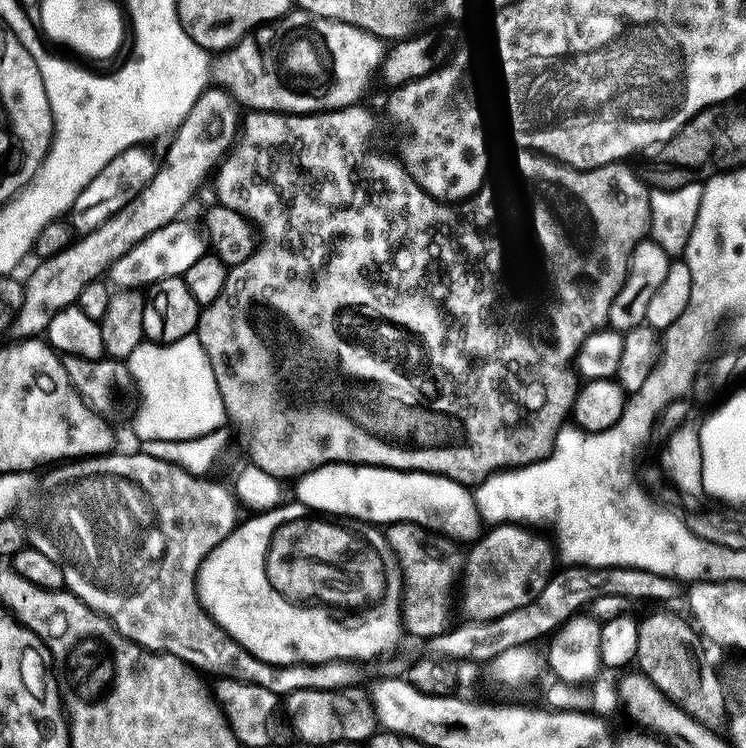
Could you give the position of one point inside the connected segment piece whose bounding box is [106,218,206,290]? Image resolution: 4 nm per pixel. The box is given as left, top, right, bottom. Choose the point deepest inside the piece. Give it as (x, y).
(172, 249)

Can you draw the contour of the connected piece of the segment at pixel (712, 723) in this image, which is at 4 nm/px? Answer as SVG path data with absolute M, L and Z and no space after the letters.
M658 610L643 616L638 622L638 654L635 661L639 669L656 686L696 721L712 731L725 727L728 712L724 688L705 652L704 642L691 623L682 615Z

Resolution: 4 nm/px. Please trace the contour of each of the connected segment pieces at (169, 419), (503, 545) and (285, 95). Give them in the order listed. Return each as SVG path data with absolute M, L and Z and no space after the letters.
M195 334L183 336L169 344L163 342L142 342L126 357L128 372L132 375L134 392L140 395L140 405L132 420L132 432L140 442L145 440L185 440L198 438L211 432L219 432L226 424L226 413L218 382L202 344Z
M518 524L489 527L467 549L462 573L464 616L469 620L493 620L518 606L526 606L550 582L558 568L558 552L551 539L543 540L539 531Z
M293 10L286 15L271 20L268 24L259 24L254 31L249 32L236 43L232 48L225 48L211 61L210 64L210 80L217 88L223 88L225 92L229 92L232 99L237 105L243 106L245 109L255 110L258 112L287 112L289 114L307 114L310 112L331 112L337 108L351 108L361 103L360 95L368 88L372 76L380 69L380 63L384 60L386 48L385 45L374 34L370 34L366 30L362 30L358 26L350 26L343 24L337 20L327 20L321 16L311 16L309 12Z

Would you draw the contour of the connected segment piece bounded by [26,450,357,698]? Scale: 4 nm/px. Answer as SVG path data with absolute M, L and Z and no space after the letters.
M118 450L113 454L98 456L81 464L84 464L80 468L81 476L72 476L69 480L54 485L45 494L44 505L41 506L36 521L32 525L31 523L27 525L27 543L31 547L42 550L46 558L58 562L58 566L62 566L64 588L76 595L83 604L106 617L128 640L133 640L139 648L147 648L150 652L165 652L182 658L201 673L217 672L215 675L220 678L250 682L254 686L266 686L266 690L270 690L278 698L287 698L290 693L298 690L336 690L341 687L340 676L355 674L357 668L355 663L338 660L331 660L329 664L288 664L284 668L270 662L262 662L254 658L254 654L247 652L241 644L234 642L234 638L230 638L226 630L219 628L214 618L200 605L200 595L196 592L196 575L200 569L200 563L232 533L238 523L238 515L236 516L238 501L229 489L227 492L222 485L208 480L212 478L201 478L199 475L187 472L185 468L179 468L170 462L162 462L162 458L150 458L150 454L146 454L143 450L136 450L136 452L119 452Z

